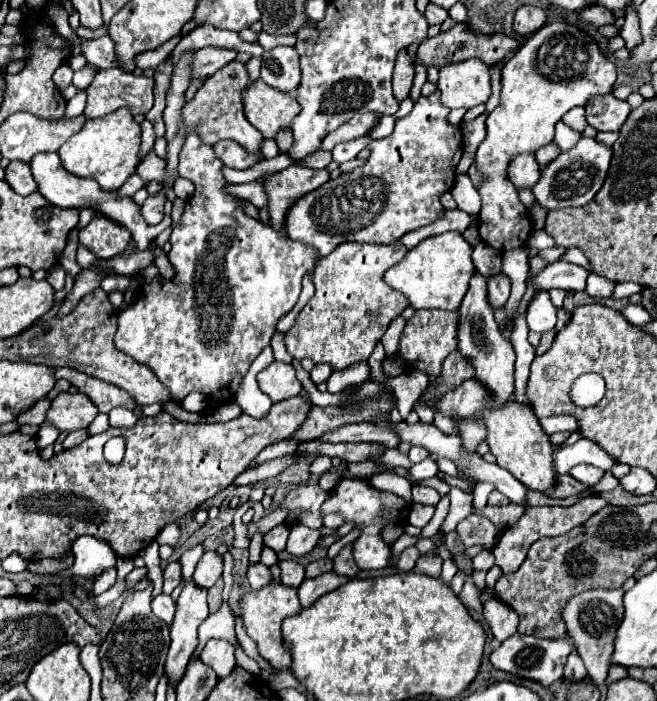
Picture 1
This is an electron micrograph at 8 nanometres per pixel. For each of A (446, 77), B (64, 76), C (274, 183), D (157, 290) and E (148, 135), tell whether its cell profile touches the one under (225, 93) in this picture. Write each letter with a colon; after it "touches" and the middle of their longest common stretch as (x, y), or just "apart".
A: apart
B: apart
C: apart
D: touches (201, 138)
E: apart

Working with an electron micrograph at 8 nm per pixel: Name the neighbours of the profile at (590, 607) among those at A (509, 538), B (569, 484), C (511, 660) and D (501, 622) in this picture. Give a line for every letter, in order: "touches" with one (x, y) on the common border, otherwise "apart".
A: apart
B: apart
C: touches (570, 642)
D: apart

